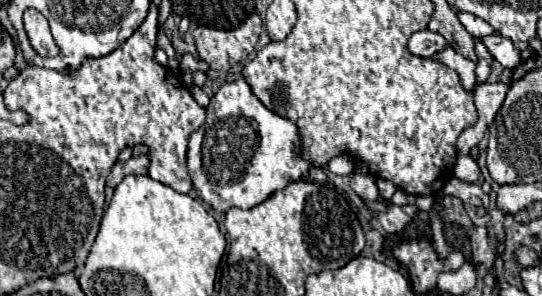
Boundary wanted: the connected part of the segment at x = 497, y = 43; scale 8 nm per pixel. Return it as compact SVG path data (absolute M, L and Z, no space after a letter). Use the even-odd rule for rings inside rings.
M489 35L489 37L481 37L485 47L489 49L489 53L503 65L507 61L513 61L513 63L519 63L519 57L521 57L521 51L517 47L505 47L509 41L503 43L503 37L501 35ZM505 49L511 49L511 51L505 51Z

